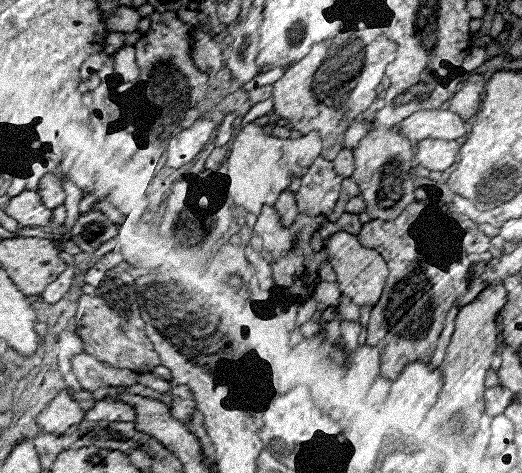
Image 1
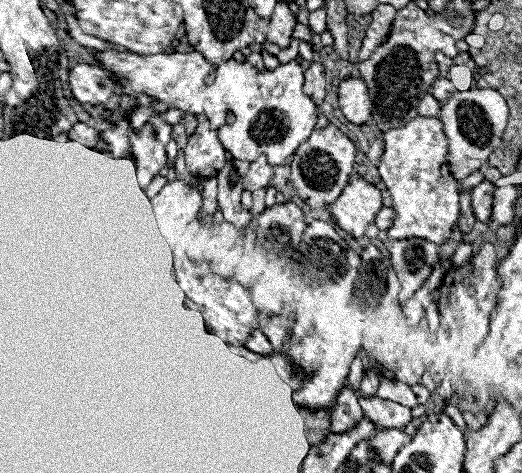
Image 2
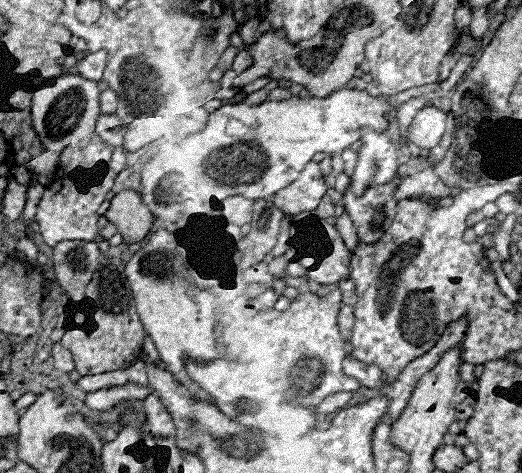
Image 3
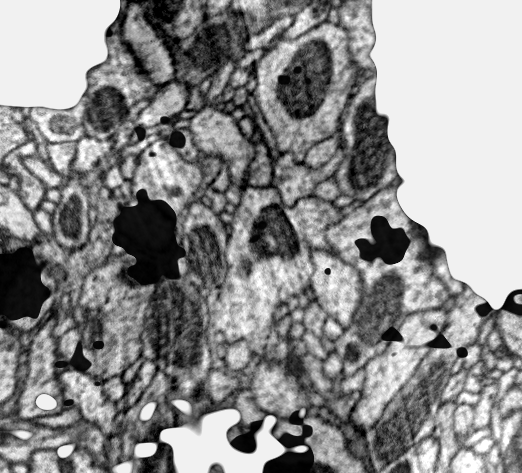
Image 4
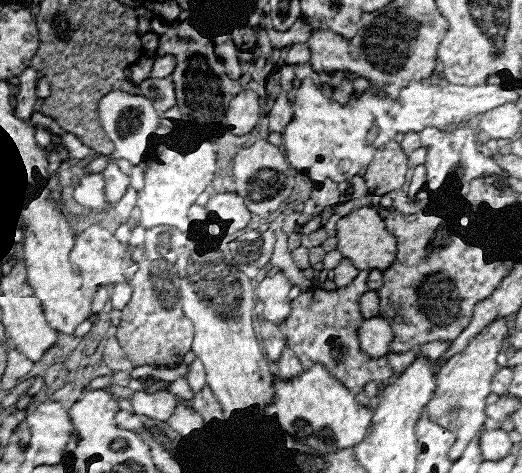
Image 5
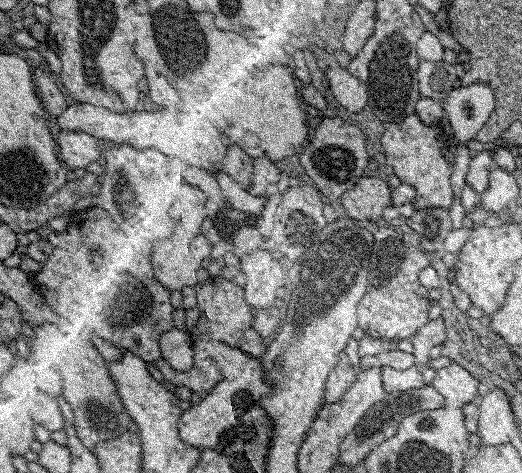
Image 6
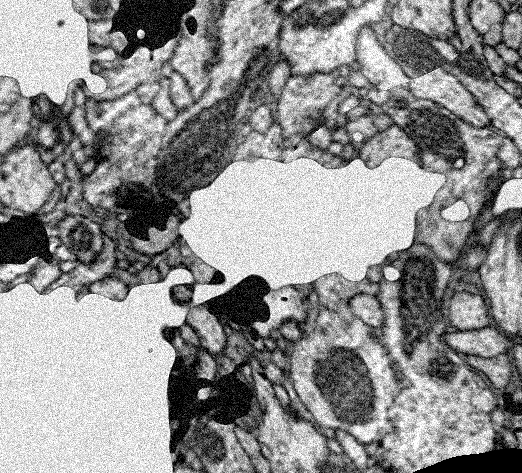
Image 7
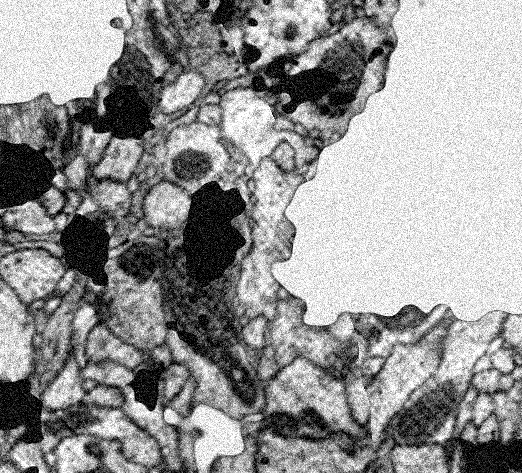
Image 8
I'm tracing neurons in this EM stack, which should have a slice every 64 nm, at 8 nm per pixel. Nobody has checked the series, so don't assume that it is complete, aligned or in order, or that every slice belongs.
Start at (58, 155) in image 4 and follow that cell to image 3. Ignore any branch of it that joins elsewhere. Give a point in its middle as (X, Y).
(109, 99)

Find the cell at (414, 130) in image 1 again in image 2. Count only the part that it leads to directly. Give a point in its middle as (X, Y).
(268, 112)

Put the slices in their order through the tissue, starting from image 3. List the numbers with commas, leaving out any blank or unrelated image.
3, 2, 5, 6, 1, 8, 7, 4

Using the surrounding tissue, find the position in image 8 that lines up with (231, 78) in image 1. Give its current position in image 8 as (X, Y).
(214, 37)

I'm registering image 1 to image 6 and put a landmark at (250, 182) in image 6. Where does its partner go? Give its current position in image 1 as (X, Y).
(275, 236)

